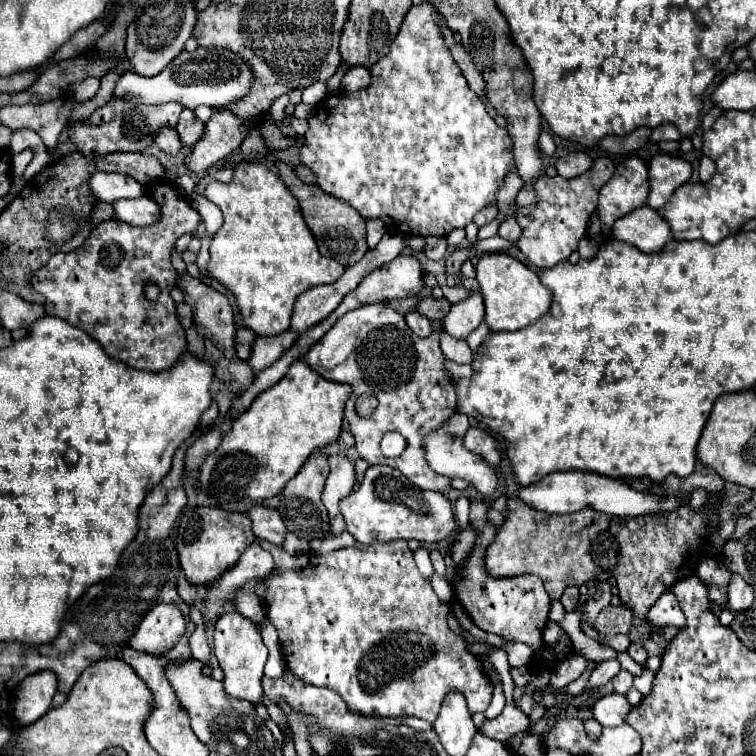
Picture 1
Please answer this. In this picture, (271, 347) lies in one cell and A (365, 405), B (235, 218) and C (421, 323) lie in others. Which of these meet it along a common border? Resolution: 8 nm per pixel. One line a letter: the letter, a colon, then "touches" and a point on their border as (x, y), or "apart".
A: apart
B: touches (274, 334)
C: apart

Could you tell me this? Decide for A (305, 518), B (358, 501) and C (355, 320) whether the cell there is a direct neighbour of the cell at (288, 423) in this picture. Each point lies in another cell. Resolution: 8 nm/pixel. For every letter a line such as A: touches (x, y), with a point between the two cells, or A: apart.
A: touches (298, 470)
B: apart
C: touches (332, 380)

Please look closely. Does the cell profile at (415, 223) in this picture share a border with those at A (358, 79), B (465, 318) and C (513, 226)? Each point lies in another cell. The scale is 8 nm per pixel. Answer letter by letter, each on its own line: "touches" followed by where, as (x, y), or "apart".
A: touches (361, 87)
B: apart
C: apart

